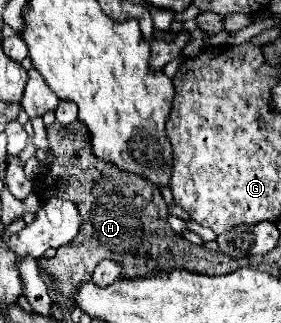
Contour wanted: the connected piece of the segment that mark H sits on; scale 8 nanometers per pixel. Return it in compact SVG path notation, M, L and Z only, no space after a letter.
M76 120L74 124L68 124L68 126L54 122L48 128L48 138L50 138L50 146L54 150L54 162L52 162L48 174L38 180L38 198L48 200L48 198L56 196L62 200L72 200L72 202L76 202L80 216L84 220L80 234L70 244L64 244L62 248L58 248L56 256L52 260L40 262L42 270L48 272L58 282L58 290L60 290L62 298L68 300L76 292L80 282L90 280L98 262L104 258L114 258L116 262L120 262L124 268L122 276L128 276L128 278L146 276L152 270L172 270L172 268L186 268L196 274L220 276L220 274L230 274L236 268L250 266L250 258L236 260L222 252L214 252L204 246L196 246L196 244L184 240L180 234L176 234L166 222L168 208L166 208L166 202L164 202L162 194L158 192L158 188L142 176L124 172L124 170L116 168L112 162L92 156L92 140L88 140L88 128L84 128L84 124L80 124L80 120Z

